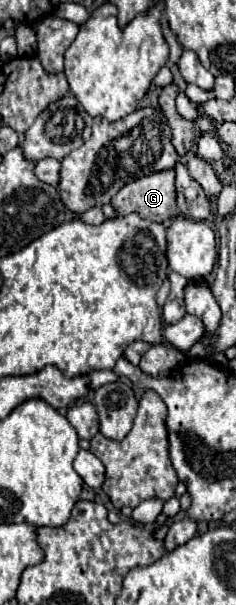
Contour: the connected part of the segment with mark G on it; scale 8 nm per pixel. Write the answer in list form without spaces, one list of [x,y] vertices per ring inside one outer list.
[[[174,171],[152,173],[148,177],[136,179],[124,185],[110,201],[118,217],[128,213],[138,213],[142,219],[154,223],[166,223],[178,217]]]

